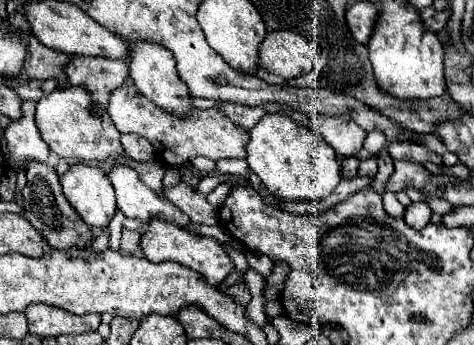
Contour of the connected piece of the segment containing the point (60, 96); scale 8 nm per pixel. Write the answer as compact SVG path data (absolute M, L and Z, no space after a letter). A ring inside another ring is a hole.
M69 86L63 90L53 90L51 94L43 96L37 102L35 122L37 122L37 128L43 136L43 140L49 146L49 150L61 158L103 162L103 146L117 148L117 134L119 134L117 128L113 126L113 122L105 110L93 112L91 96L83 88Z

